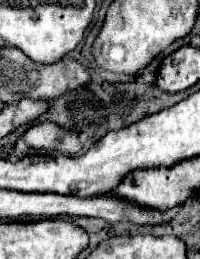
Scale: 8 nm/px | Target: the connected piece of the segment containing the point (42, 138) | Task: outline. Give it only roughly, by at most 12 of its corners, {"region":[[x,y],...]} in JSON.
{"region":[[53,121],[31,125],[21,139],[33,149],[75,155],[77,133]]}

